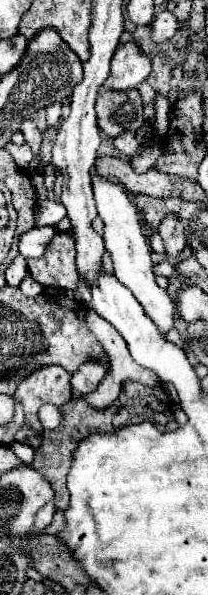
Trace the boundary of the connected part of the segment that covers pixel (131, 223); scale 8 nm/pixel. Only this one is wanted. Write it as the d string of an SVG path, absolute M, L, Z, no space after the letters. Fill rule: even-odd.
M94 175L92 181L94 181L94 197L96 197L98 215L104 221L104 243L106 243L106 249L112 253L112 261L114 261L114 275L136 295L146 315L154 321L158 331L166 335L174 327L174 303L168 291L160 289L156 283L156 275L152 271L154 263L150 257L150 243L142 233L138 209L130 201L126 189L120 187L118 183L102 179L100 175Z

